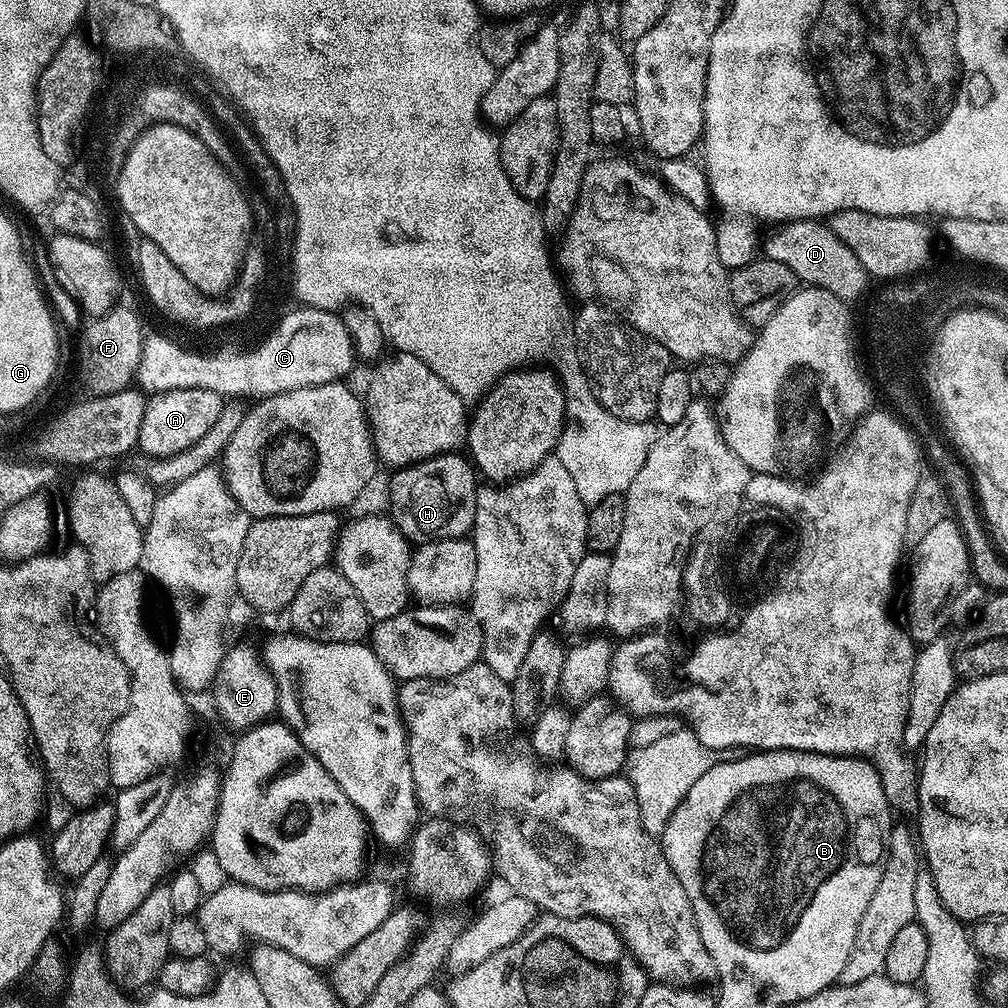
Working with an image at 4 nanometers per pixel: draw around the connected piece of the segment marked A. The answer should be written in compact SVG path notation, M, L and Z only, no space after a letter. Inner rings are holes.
M170 390L169 392L155 393L148 400L146 414L142 418L139 451L144 451L145 457L159 458L173 456L186 450L186 446L194 446L194 442L198 442L198 438L202 438L202 434L206 434L206 430L210 430L210 426L214 426L214 422L220 411L223 410L225 403L225 397L219 396L214 390Z

